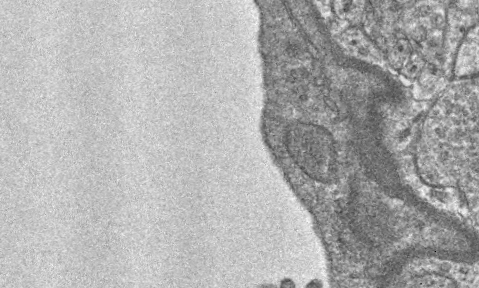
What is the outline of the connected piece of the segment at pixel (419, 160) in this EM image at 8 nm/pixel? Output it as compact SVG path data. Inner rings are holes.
M419 139L416 142L415 158L418 173L425 183L432 186L455 187L460 190L454 176Z

